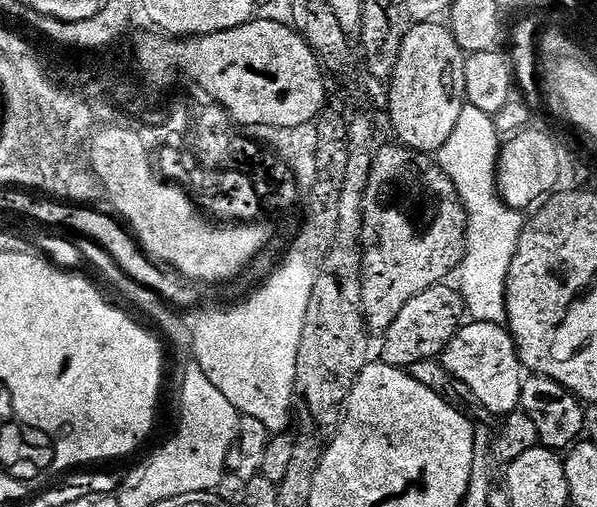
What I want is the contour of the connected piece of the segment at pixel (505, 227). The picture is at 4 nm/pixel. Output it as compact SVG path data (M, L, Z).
M466 103L461 118L457 118L457 126L453 126L453 134L449 134L449 142L438 150L437 163L453 182L459 197L467 203L467 239L463 263L457 269L457 288L463 294L466 315L477 323L506 325L509 266L513 254L517 254L525 216L522 211L512 211L496 198L500 151L501 133L495 125L494 115Z

